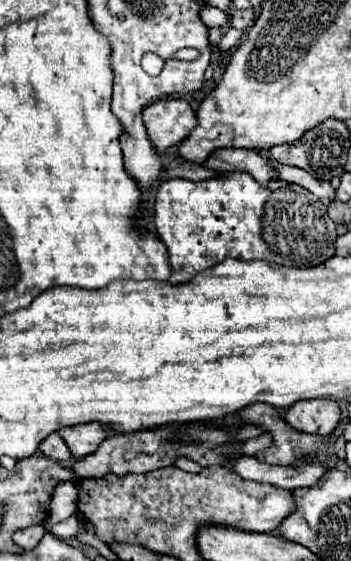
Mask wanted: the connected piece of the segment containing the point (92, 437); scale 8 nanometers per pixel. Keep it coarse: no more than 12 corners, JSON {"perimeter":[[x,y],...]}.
{"perimeter":[[100,423],[58,433],[74,459],[92,455],[106,439]]}

